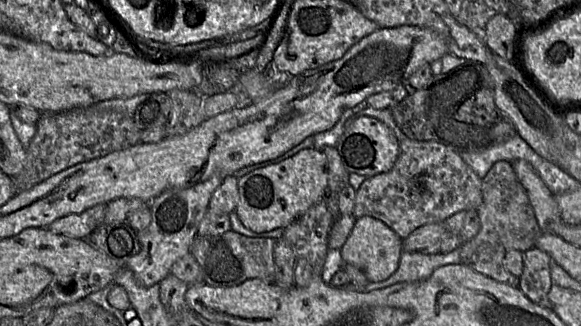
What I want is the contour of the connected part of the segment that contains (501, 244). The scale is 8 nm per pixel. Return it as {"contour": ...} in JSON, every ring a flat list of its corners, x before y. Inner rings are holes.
{"contour":[[495,162,482,178,482,203,477,209,481,228,471,240,460,246,461,263,498,282,519,286,519,277,504,266,504,257,509,250,525,252,535,246,541,230,526,190,519,182,510,162]]}

